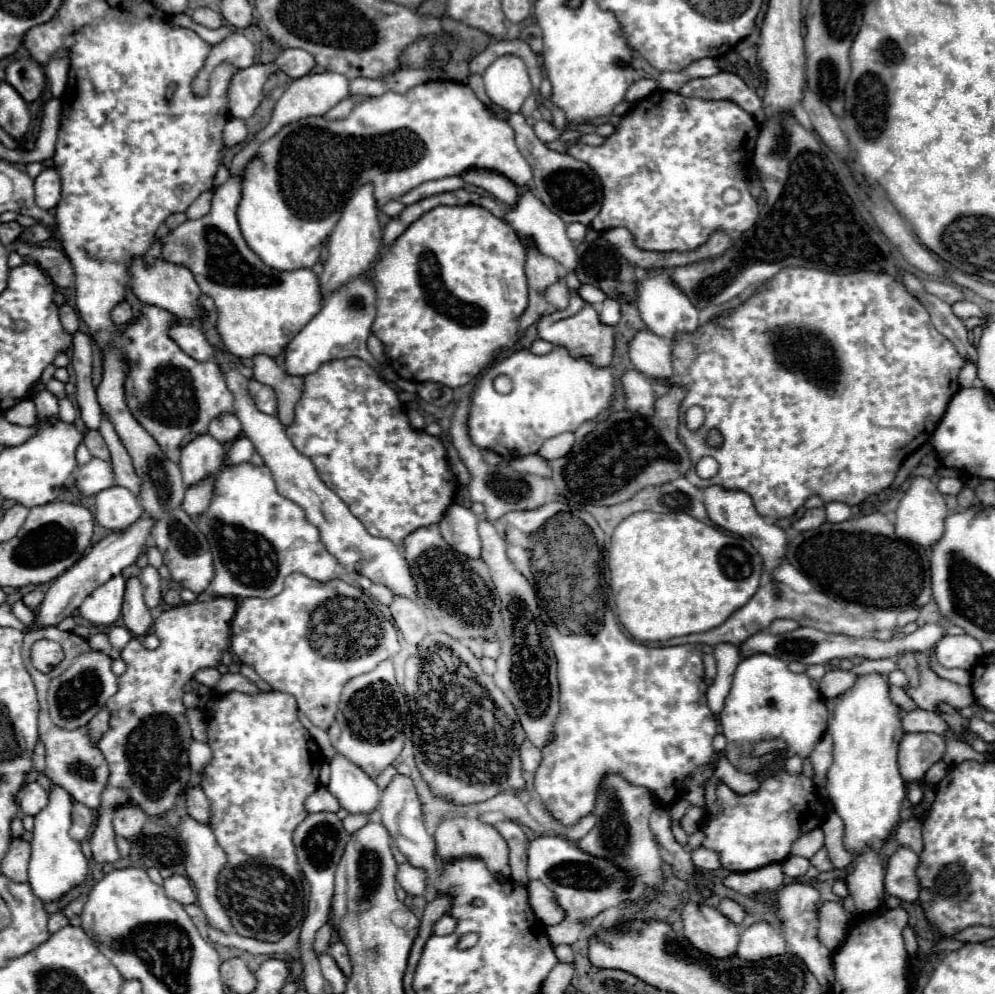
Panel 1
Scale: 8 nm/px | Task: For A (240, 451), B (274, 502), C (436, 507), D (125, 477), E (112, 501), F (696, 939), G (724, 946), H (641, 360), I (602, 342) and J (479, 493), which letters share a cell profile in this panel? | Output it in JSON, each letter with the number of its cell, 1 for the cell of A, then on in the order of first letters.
{"A":1,"B":2,"C":3,"D":4,"E":5,"F":6,"G":6,"H":7,"I":8,"J":9}

